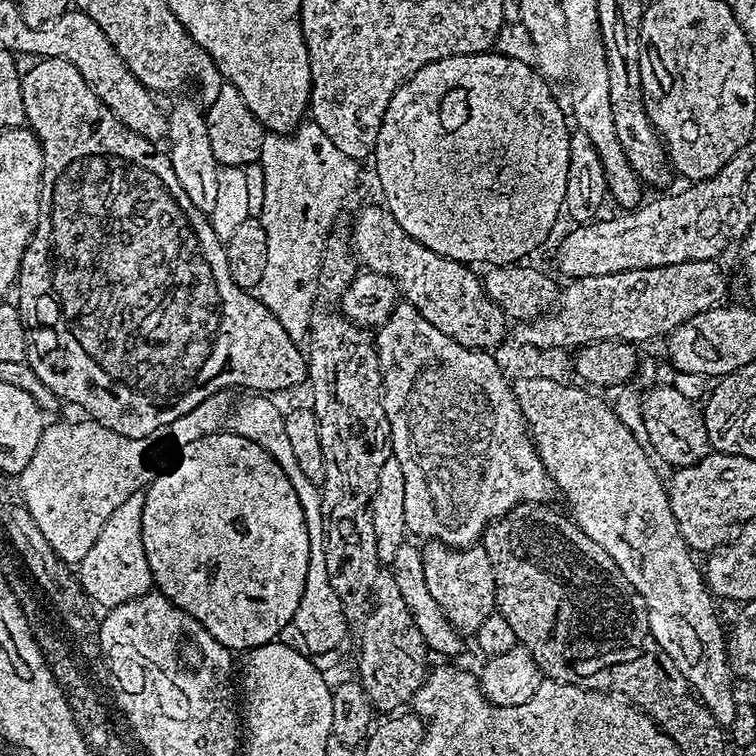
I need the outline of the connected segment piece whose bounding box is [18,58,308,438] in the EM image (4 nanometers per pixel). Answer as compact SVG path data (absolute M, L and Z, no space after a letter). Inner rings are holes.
M40 58L29 72L23 73L22 102L27 127L38 138L42 146L42 178L40 179L40 213L38 225L46 226L52 235L52 289L44 288L44 240L37 234L30 238L28 249L24 251L21 273L18 277L20 300L18 307L24 323L24 333L28 339L27 363L54 390L61 401L77 404L85 417L97 424L106 426L126 438L146 438L158 430L158 426L166 426L166 422L174 422L174 418L182 418L182 414L190 414L194 406L206 402L214 393L224 389L251 390L253 393L273 394L284 392L287 388L296 388L308 379L308 362L301 345L282 330L282 322L266 310L266 306L251 291L240 288L230 278L230 266L226 262L225 241L215 236L209 217L195 208L186 196L186 191L179 185L169 157L159 152L153 141L134 134L119 118L108 109L90 90L86 78L78 74L78 66L66 62L62 58Z

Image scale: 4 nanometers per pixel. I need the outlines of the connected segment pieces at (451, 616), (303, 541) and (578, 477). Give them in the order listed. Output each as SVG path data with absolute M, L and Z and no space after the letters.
M440 540L427 541L420 548L421 562L424 567L426 587L431 597L438 602L446 618L461 634L474 634L486 618L496 611L496 587L494 586L494 570L490 566L490 558L482 546L469 546L467 548L451 548Z
M219 431L198 438L180 449L175 457L176 465L165 472L157 471L143 493L142 506L142 546L146 552L146 562L152 571L152 583L166 599L174 602L186 614L190 614L204 627L215 640L229 650L244 648L251 650L263 644L273 643L284 627L291 625L296 618L298 602L306 584L306 566L310 562L310 538L302 514L302 506L290 486L290 478L279 468L279 464L266 449L253 440L247 440L236 433Z
M547 378L515 381L516 401L528 425L528 434L536 446L536 453L542 458L542 466L546 466L559 495L561 492L568 499L572 507L571 519L587 536L594 538L594 542L598 542L598 546L602 546L602 550L606 550L614 562L618 562L618 570L622 570L630 586L642 594L648 607L650 630L658 646L662 646L662 650L674 658L674 666L678 666L678 670L688 679L689 689L708 707L710 714L714 714L716 721L727 726L734 722L738 697L732 693L734 668L730 663L726 628L720 625L720 616L716 613L717 601L708 587L705 573L701 565L700 568L696 565L697 557L678 530L678 522L670 510L665 481L660 481L652 465L653 457L641 437L622 426L616 417L615 407L609 401L607 404L591 396L587 387L576 387L575 383L559 384Z

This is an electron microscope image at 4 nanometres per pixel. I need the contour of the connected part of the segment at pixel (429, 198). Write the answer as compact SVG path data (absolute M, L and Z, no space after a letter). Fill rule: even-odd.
M495 50L475 52L469 56L447 56L438 62L430 62L418 70L390 98L390 106L386 106L386 114L382 118L382 130L378 134L374 161L376 160L376 176L380 179L380 188L384 191L383 203L388 211L394 214L398 226L410 234L422 246L434 250L440 256L451 260L459 260L461 264L477 266L499 266L523 261L540 243L547 241L555 219L564 208L566 194L566 174L570 162L570 124L564 121L566 112L560 109L556 96L551 92L549 81L540 75L533 65L526 62L514 62L514 58L506 58Z

